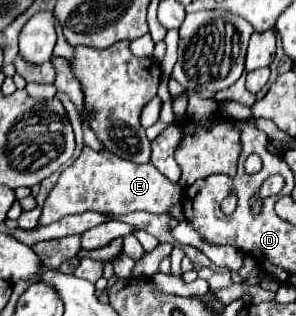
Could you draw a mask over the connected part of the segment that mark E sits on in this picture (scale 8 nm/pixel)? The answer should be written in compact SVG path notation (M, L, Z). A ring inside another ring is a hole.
M85 147L81 155L61 173L57 185L49 193L37 227L45 227L59 221L65 215L85 213L85 211L117 215L143 209L151 213L167 213L171 207L181 203L181 197L183 189L179 187L179 183L171 183L151 163L137 165L133 161L117 157L107 149L93 151L91 147Z

